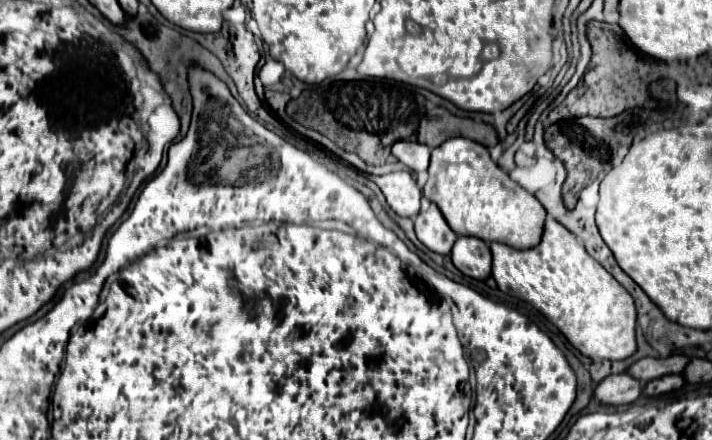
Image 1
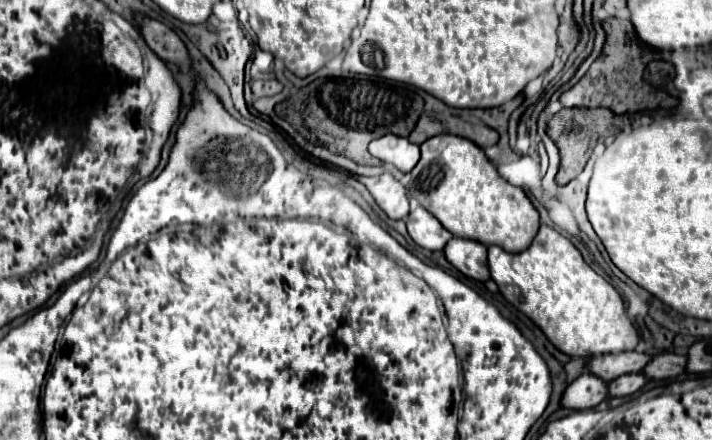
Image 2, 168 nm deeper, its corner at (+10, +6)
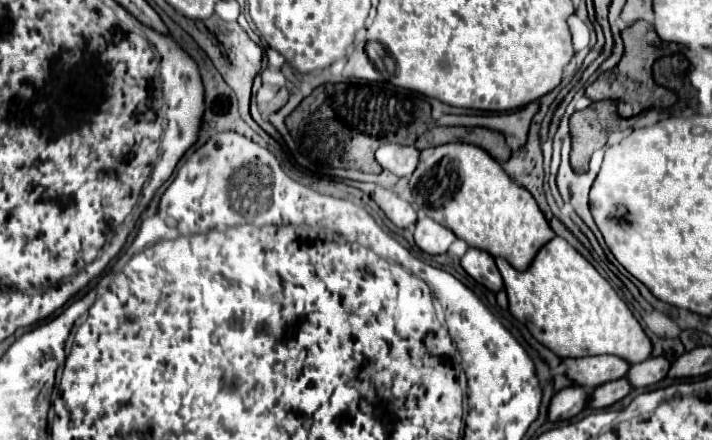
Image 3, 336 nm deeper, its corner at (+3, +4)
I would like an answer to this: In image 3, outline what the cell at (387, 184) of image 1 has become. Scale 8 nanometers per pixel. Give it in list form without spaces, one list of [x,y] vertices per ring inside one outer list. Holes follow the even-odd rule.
[[[375,187],[371,191],[371,199],[381,207],[381,211],[387,215],[387,219],[401,229],[407,229],[409,225],[413,225],[417,221],[417,213],[415,209],[401,199],[399,195],[395,195],[391,189],[385,187]]]

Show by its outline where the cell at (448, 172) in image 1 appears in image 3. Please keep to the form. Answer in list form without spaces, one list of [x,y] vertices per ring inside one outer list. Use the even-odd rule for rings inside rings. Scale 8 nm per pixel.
[[[447,143],[419,153],[417,169],[409,181],[415,205],[433,221],[439,221],[467,241],[469,247],[503,257],[515,269],[525,271],[537,251],[555,237],[533,195],[519,187],[503,167],[481,147]]]

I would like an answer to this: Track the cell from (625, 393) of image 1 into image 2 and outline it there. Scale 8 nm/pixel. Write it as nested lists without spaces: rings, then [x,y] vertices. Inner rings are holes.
[[[582,373],[576,381],[572,381],[564,395],[562,405],[568,409],[592,409],[600,405],[608,397],[608,383],[594,373]]]

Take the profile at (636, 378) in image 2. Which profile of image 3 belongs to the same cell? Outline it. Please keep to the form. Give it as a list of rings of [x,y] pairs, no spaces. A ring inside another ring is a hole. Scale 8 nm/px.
[[[617,379],[617,381],[609,381],[605,385],[599,385],[597,389],[593,389],[587,407],[605,409],[605,407],[617,403],[619,399],[623,399],[629,393],[629,389],[631,389],[631,385],[625,379]]]

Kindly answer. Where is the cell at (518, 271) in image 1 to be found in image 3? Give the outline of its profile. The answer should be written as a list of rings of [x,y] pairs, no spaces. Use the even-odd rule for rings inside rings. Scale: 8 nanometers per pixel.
[[[555,237],[543,245],[531,267],[523,273],[513,269],[501,257],[495,261],[505,281],[511,315],[555,355],[615,355],[631,365],[651,357],[651,341],[629,307],[597,273],[597,269],[563,237]]]

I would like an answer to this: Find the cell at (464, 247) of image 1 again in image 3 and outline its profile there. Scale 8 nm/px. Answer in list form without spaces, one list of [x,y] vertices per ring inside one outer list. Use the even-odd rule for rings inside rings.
[[[467,249],[467,253],[461,259],[461,267],[483,287],[487,287],[489,291],[497,293],[503,289],[503,279],[499,275],[499,269],[495,265],[495,259],[485,253],[485,251],[477,251],[477,249]]]

